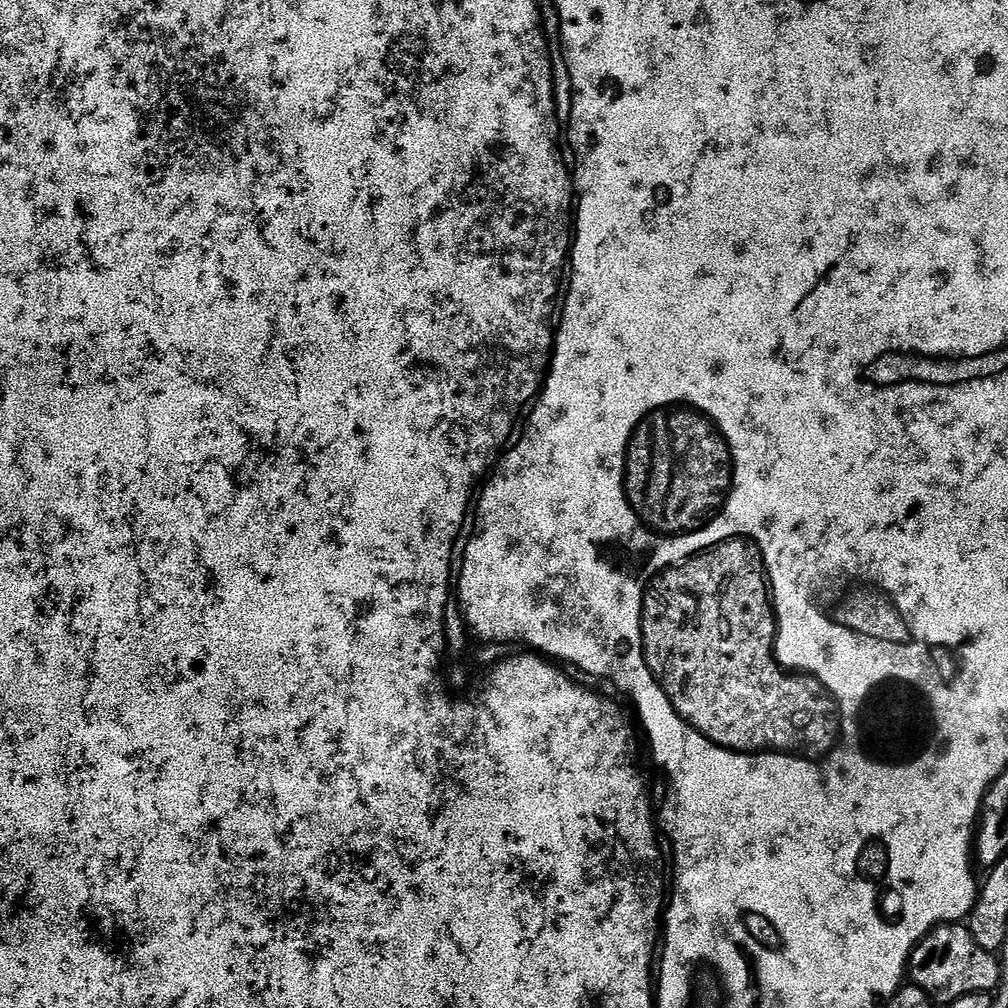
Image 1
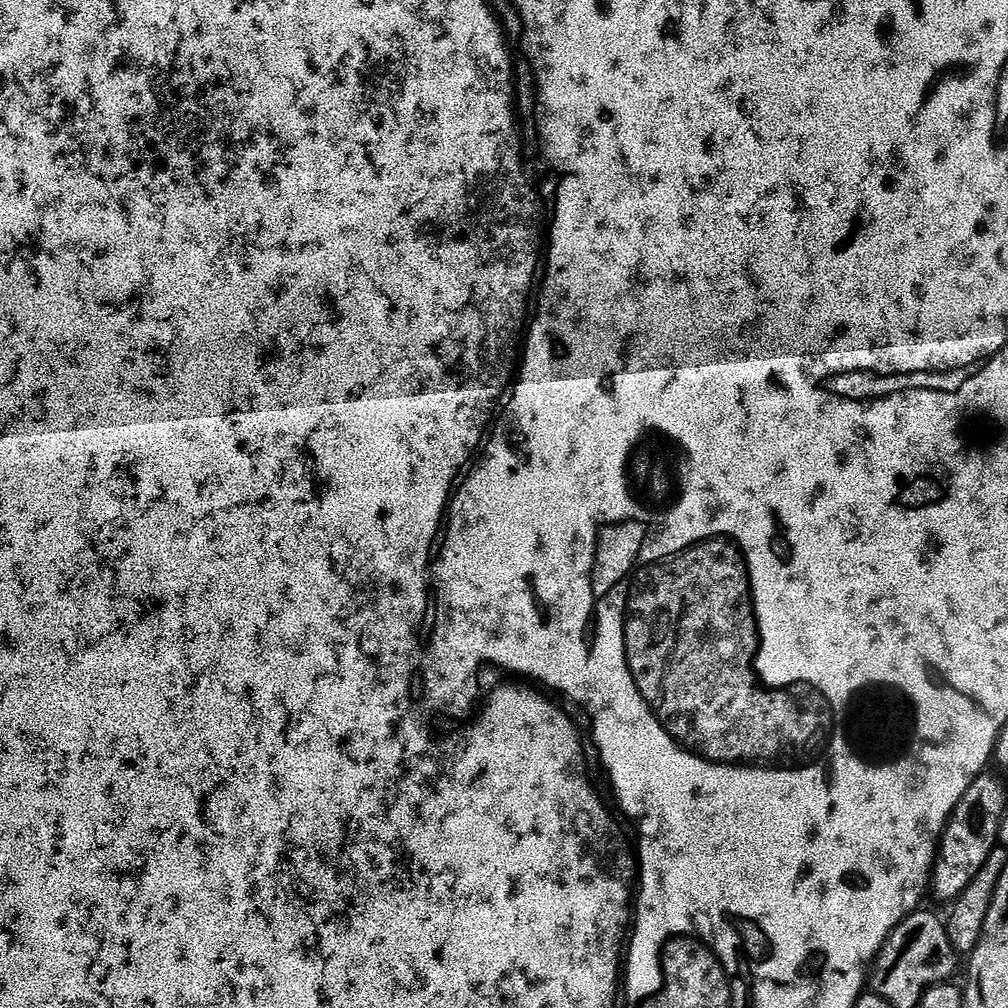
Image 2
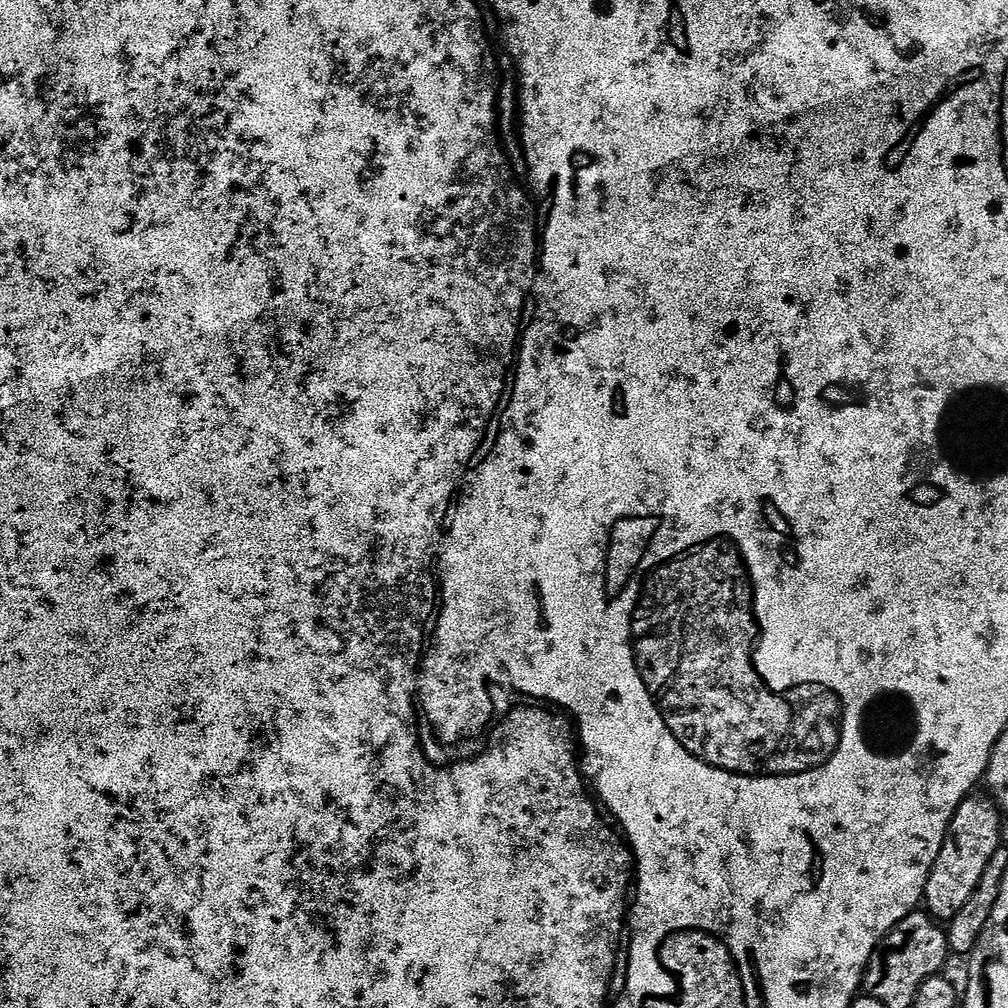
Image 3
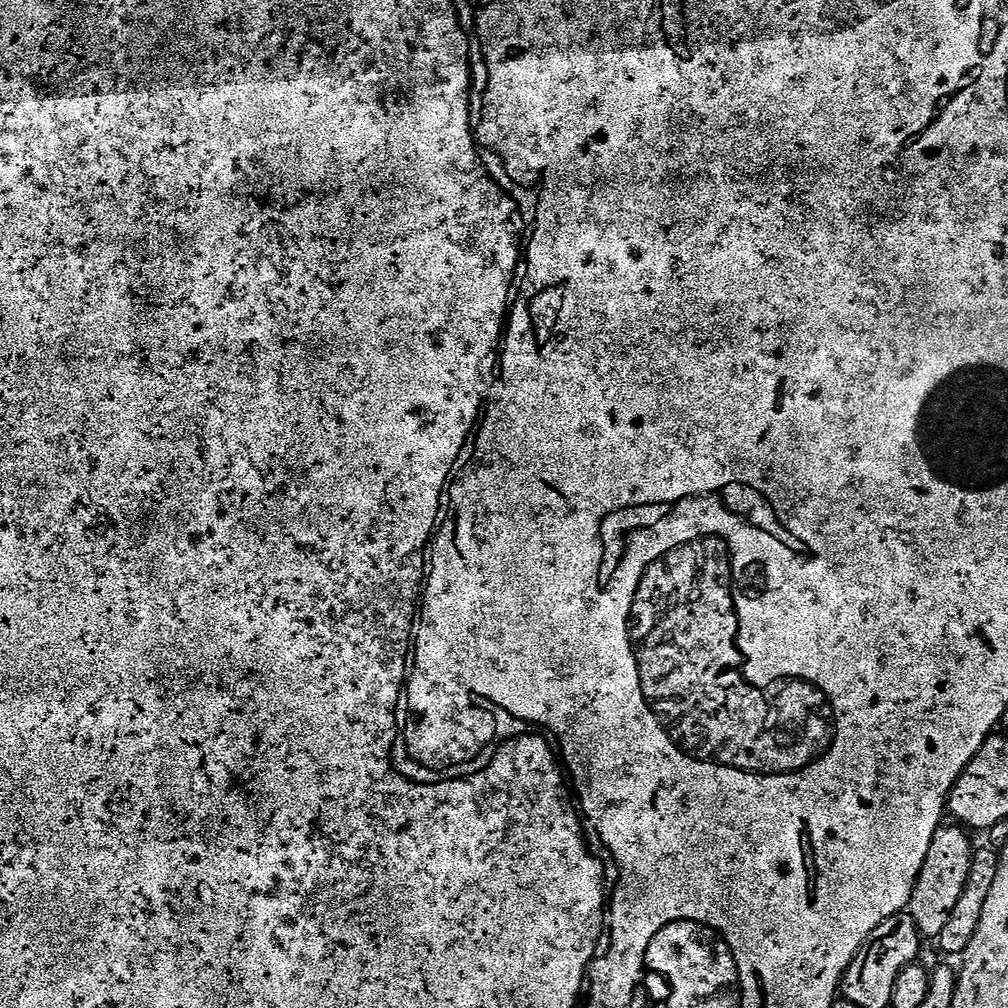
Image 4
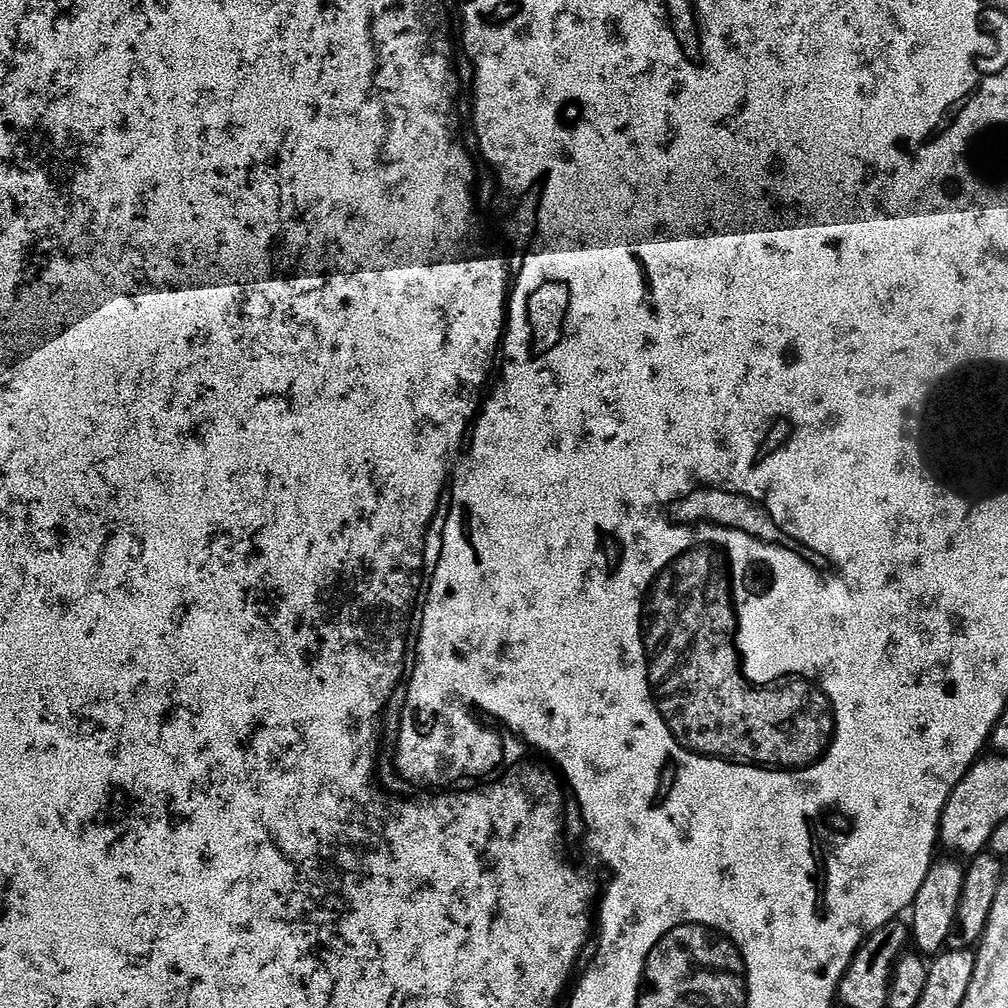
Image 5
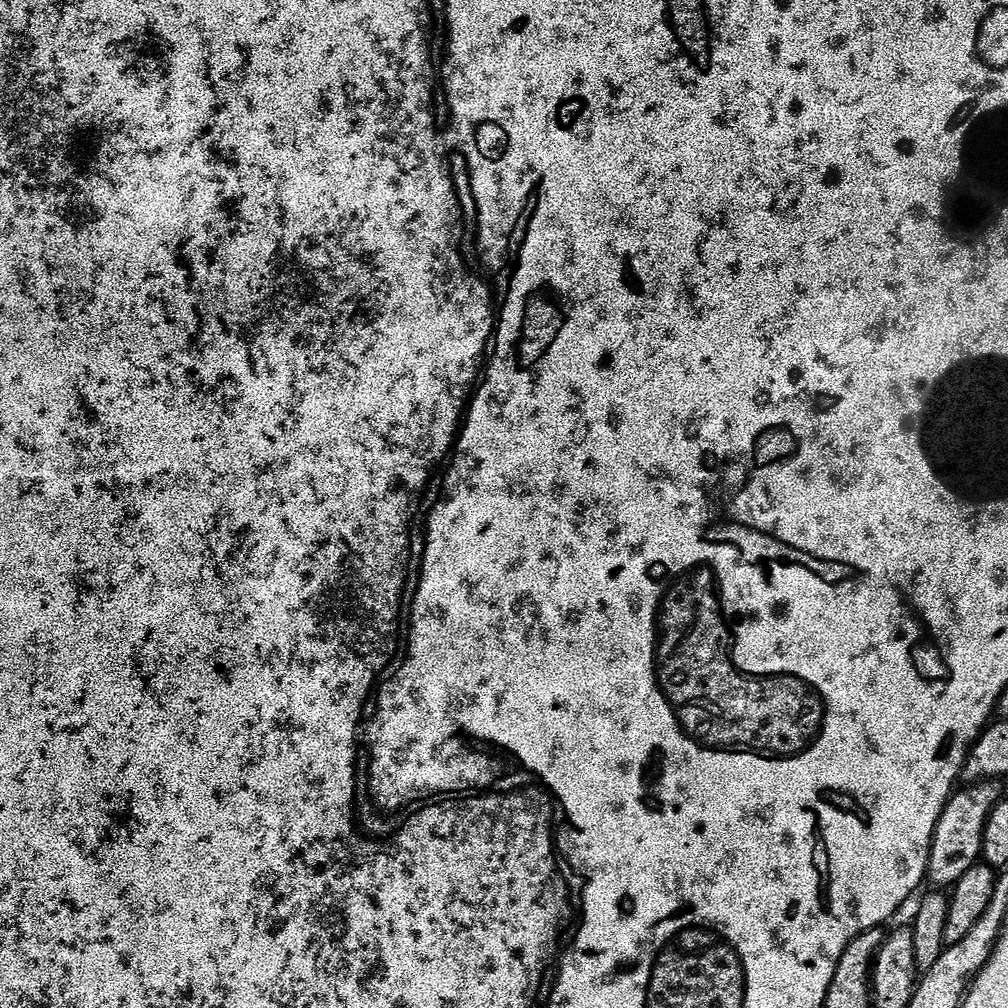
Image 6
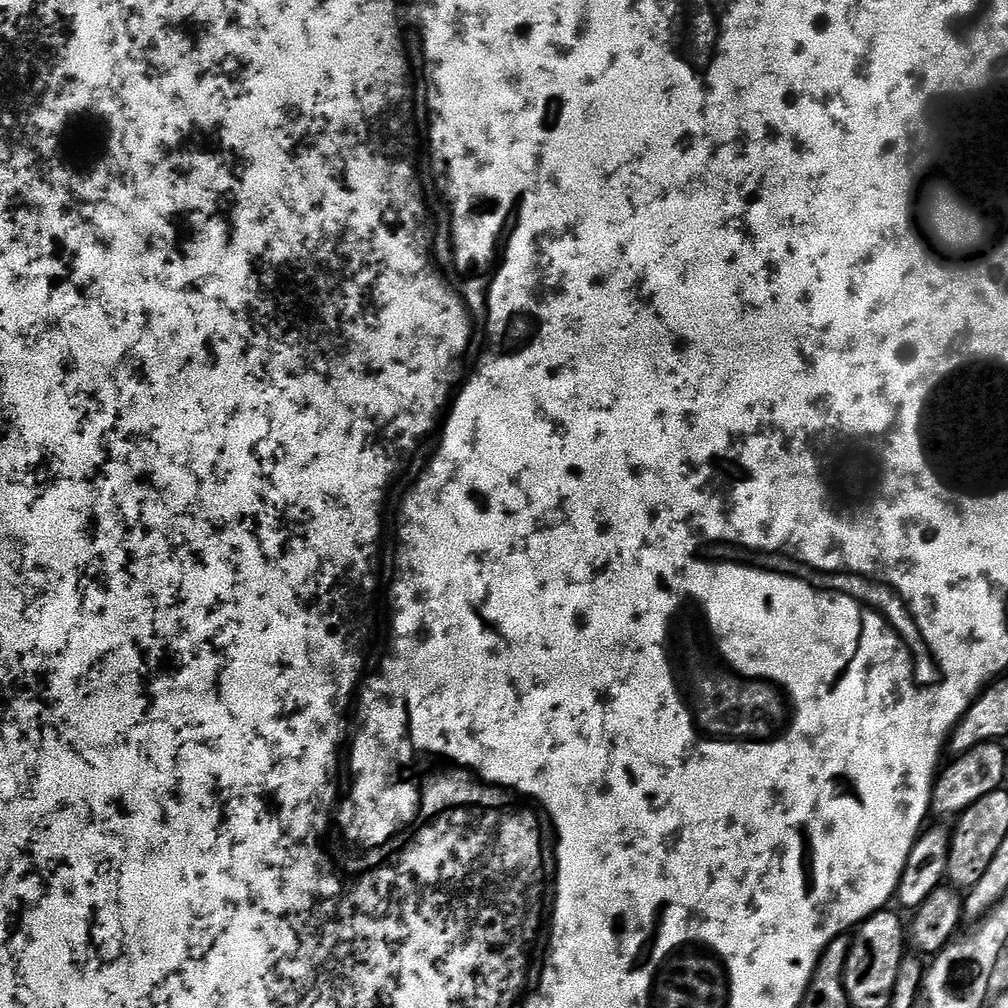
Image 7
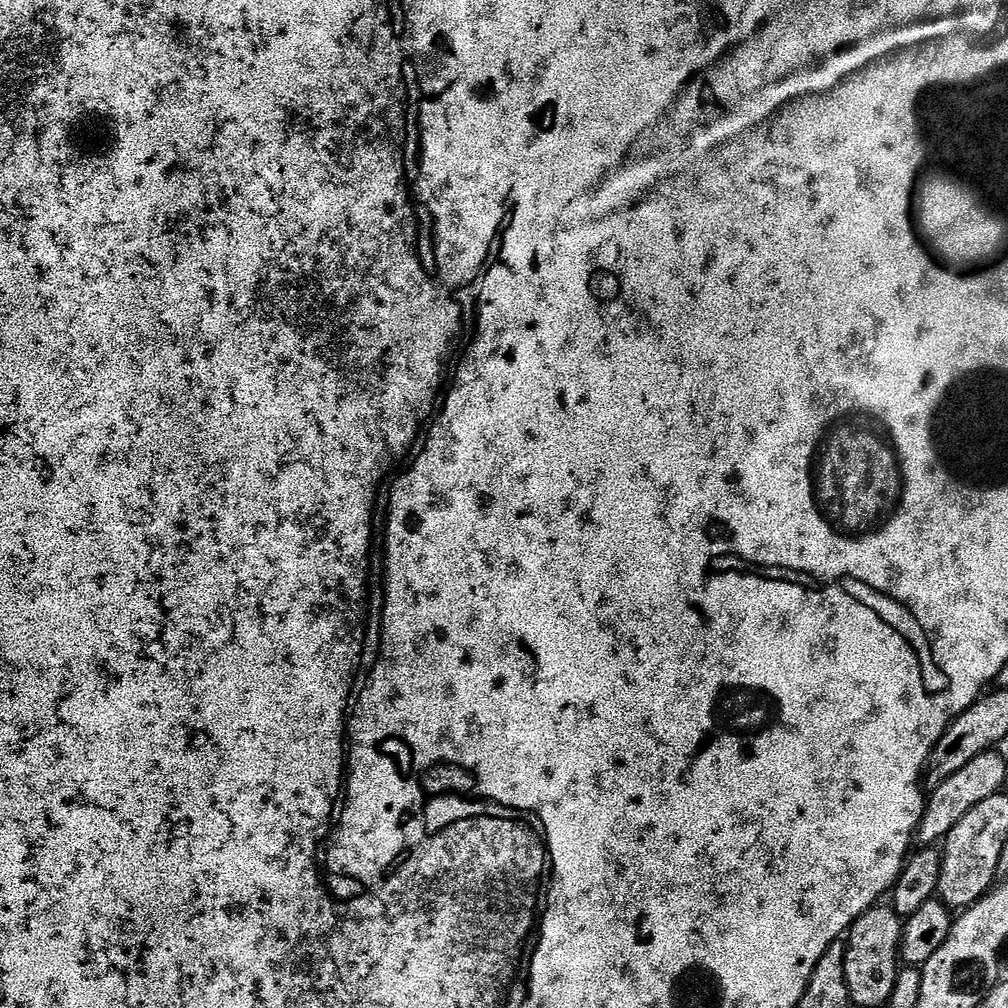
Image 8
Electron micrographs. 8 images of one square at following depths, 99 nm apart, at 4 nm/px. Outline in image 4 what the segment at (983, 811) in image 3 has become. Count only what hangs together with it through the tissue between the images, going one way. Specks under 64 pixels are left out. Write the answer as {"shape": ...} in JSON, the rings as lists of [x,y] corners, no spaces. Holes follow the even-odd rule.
{"shape":[[[941,827],[932,840],[928,857],[924,868],[920,871],[920,879],[916,881],[916,888],[908,907],[909,915],[912,915],[925,939],[939,939],[942,930],[946,928],[946,923],[950,922],[950,916],[958,906],[962,892],[966,890],[966,882],[971,876],[974,857],[972,840],[968,837],[971,835],[963,827],[952,827],[956,828]]]}

